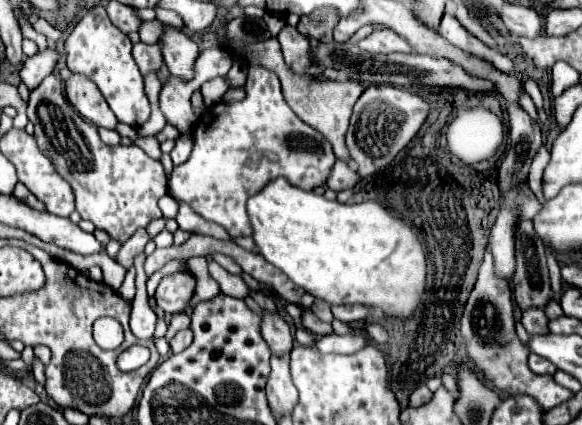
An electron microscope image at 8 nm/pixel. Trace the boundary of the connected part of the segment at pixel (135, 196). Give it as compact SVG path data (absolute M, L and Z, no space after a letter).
M50 74L30 92L28 118L36 128L36 144L48 156L60 176L76 194L76 210L112 240L124 244L140 226L162 218L158 200L168 192L168 180L158 160L150 158L136 144L108 146L100 140L98 128L84 120L66 100L62 82Z

